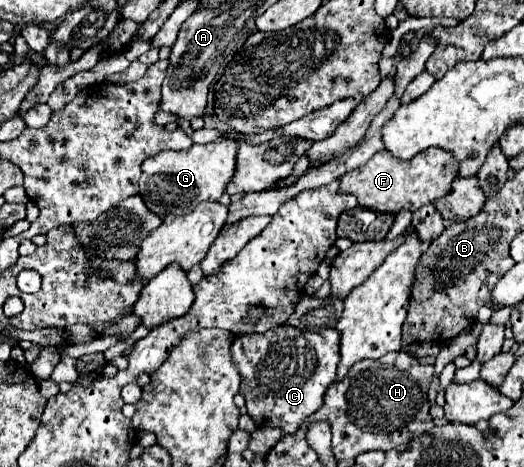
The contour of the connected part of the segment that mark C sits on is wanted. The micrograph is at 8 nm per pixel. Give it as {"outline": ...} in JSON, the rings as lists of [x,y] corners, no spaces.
{"outline":[[[276,326],[264,334],[238,336],[230,348],[232,362],[240,372],[240,392],[256,424],[278,426],[286,434],[294,434],[302,422],[322,406],[326,388],[336,380],[338,346],[340,332],[336,330],[300,334],[298,328]]]}

